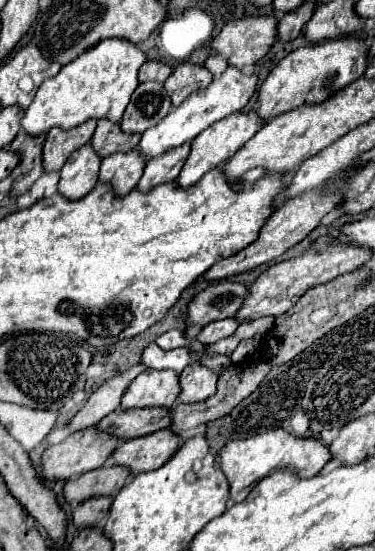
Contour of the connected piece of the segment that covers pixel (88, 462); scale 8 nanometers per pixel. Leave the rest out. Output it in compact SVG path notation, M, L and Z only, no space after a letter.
M87 428L87 430L79 430L69 434L63 442L49 446L43 456L41 456L41 472L43 472L43 480L45 482L57 482L57 480L69 480L69 478L77 478L83 472L91 472L99 466L105 464L105 460L111 456L111 450L117 446L117 438L109 436L109 434L97 434L95 428Z

